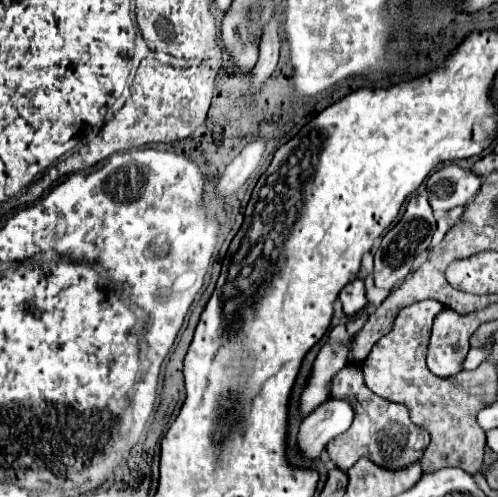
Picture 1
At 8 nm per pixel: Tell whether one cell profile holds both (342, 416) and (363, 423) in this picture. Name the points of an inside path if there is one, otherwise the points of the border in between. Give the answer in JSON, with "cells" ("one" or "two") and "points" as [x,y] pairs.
{"cells":"two","points":[[324,456],[326,444],[330,440],[341,436],[352,425],[353,417],[355,416],[352,403],[349,400],[329,399]]}

